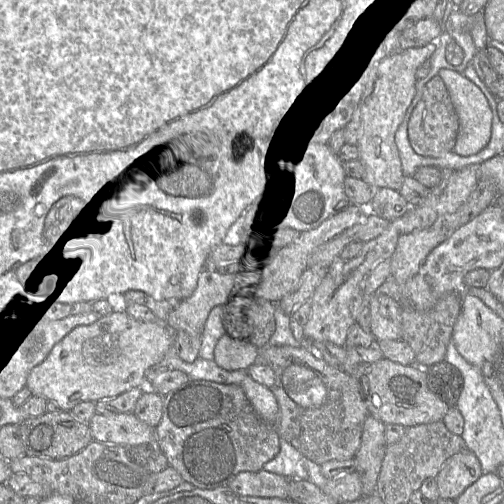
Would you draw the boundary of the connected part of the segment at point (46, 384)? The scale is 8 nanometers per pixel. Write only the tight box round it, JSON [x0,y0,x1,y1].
[26,312,175,411]

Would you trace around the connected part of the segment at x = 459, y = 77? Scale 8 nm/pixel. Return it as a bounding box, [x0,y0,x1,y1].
[438,68,492,156]

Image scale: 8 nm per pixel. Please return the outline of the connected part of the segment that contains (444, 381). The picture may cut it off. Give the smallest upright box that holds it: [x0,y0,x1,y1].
[424,360,463,407]

